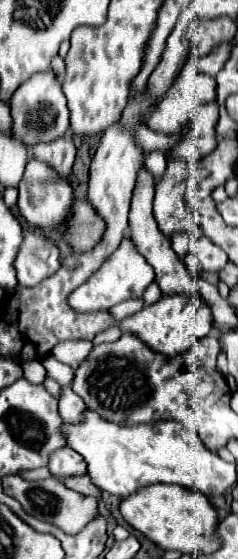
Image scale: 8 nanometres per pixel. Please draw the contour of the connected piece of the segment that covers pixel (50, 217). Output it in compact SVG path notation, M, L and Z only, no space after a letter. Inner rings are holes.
M30 157L24 169L24 177L18 185L20 197L18 197L18 209L20 215L36 227L50 227L50 229L62 229L64 221L68 219L70 213L70 203L72 203L72 187L68 185L66 179L62 179L50 165Z

